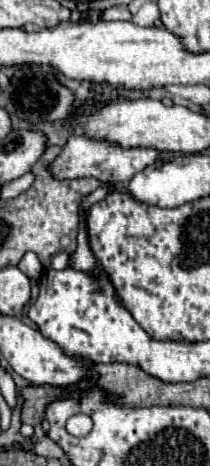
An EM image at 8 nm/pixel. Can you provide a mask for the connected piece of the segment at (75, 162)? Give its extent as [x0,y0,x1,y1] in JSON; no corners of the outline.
[52,135,162,185]

